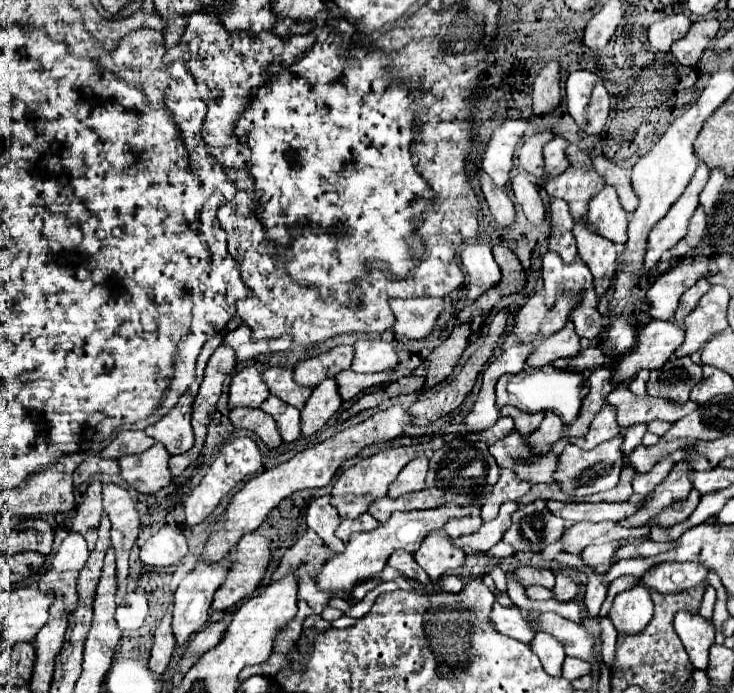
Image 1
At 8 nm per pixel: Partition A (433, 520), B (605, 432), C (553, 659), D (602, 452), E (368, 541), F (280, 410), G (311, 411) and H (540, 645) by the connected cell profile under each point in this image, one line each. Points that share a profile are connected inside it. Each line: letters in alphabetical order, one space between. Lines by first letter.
A E
B
C H
D
F
G

